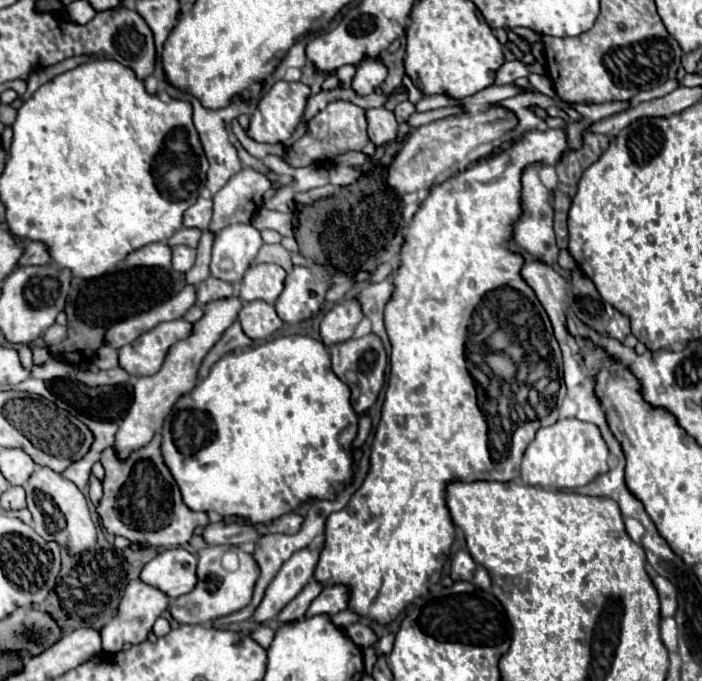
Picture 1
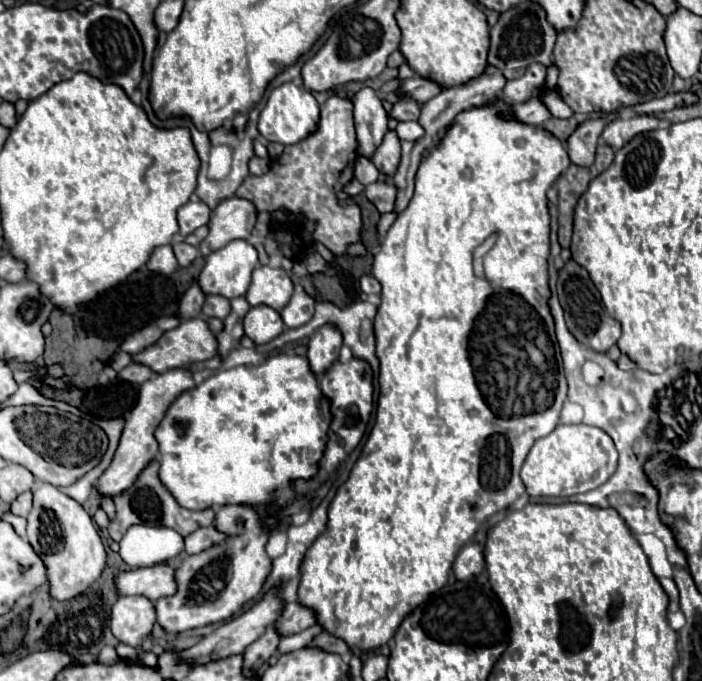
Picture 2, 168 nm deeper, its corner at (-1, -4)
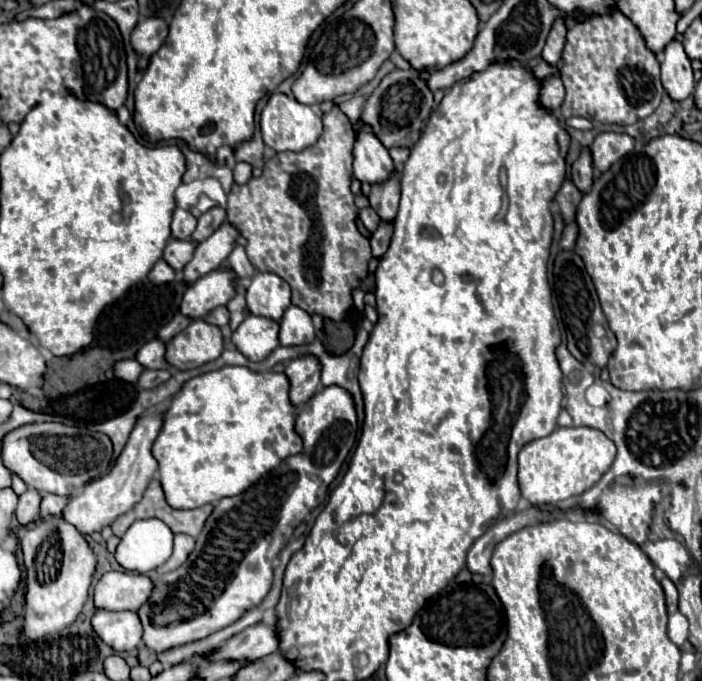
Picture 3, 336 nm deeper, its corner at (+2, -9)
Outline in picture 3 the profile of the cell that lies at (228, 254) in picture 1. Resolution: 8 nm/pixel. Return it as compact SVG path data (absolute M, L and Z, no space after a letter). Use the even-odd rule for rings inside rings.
M222 264L188 286L180 304L180 312L192 318L204 318L210 310L228 304L236 296L236 284L236 272L228 264Z

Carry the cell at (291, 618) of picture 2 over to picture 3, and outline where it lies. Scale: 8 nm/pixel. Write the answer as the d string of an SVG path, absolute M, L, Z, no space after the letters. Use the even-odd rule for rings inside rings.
M254 624L246 630L242 630L240 634L232 636L228 642L224 642L220 646L220 654L216 654L216 658L212 660L218 660L218 658L234 658L234 660L242 660L242 658L248 658L248 660L258 660L258 658L264 658L272 652L276 652L280 646L280 638L278 638L278 626L276 624Z

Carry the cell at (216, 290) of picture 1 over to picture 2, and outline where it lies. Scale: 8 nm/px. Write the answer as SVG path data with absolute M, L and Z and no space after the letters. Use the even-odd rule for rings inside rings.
M209 295L205 299L203 305L203 315L205 317L217 317L217 319L225 319L229 315L231 307L229 307L229 299L219 297L219 295Z

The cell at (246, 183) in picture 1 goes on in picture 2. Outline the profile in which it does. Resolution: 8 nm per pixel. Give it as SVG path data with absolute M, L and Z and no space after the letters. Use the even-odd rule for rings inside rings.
M231 197L221 201L209 221L211 233L199 245L201 255L207 257L207 253L221 249L223 245L235 239L249 241L251 231L255 227L255 219L257 219L255 205L249 203L247 199Z

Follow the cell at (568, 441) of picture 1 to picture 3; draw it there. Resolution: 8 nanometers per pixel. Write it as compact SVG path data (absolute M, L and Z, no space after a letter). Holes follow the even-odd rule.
M556 428L550 436L526 444L518 456L518 484L522 496L534 504L558 504L590 490L612 466L616 446L594 428Z

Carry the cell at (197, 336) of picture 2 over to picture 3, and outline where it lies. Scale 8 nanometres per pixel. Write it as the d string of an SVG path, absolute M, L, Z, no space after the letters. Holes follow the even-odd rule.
M194 320L186 330L166 342L164 360L176 370L192 370L224 352L224 340L218 326Z

